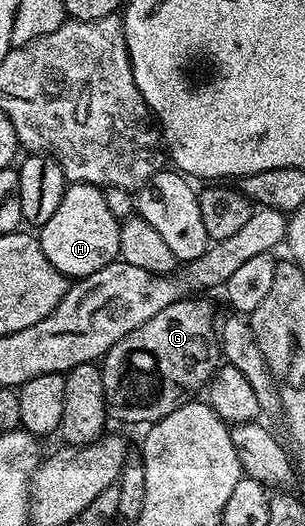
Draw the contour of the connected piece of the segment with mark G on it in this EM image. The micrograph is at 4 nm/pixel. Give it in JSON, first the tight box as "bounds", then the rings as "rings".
{"bounds":[102,296,222,424],"rings":[[[189,296],[182,298],[180,301],[170,304],[170,308],[162,308],[162,312],[158,312],[158,316],[150,316],[150,320],[146,320],[146,324],[142,324],[142,328],[138,328],[134,332],[130,332],[130,336],[126,336],[120,342],[116,342],[108,353],[102,359],[102,380],[105,382],[105,404],[107,406],[107,413],[114,419],[121,418],[124,422],[145,422],[151,424],[168,418],[170,412],[174,412],[174,408],[178,408],[182,404],[186,404],[193,397],[195,390],[203,391],[206,383],[211,379],[212,375],[216,373],[218,367],[222,362],[222,355],[220,352],[220,339],[218,337],[218,326],[214,321],[212,323],[212,306],[208,302],[199,302],[201,299],[196,296]]]}

